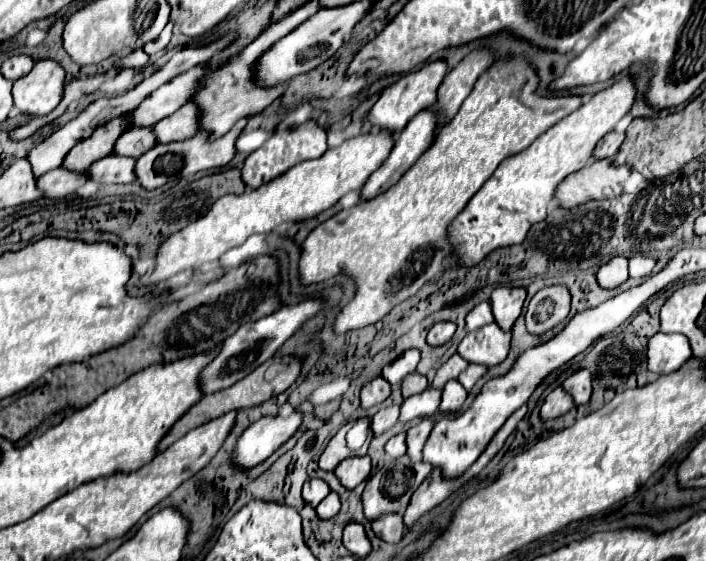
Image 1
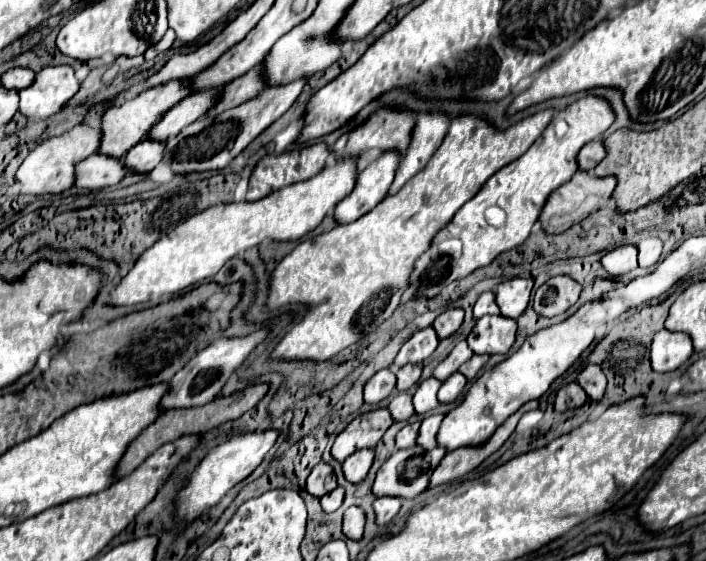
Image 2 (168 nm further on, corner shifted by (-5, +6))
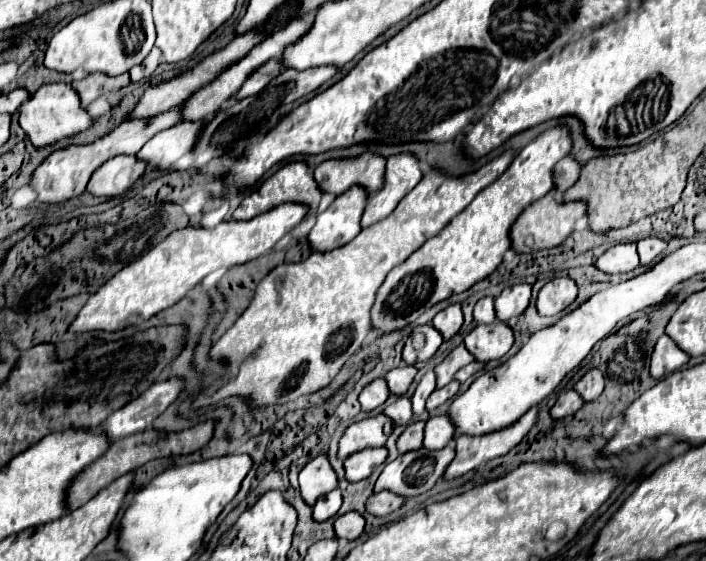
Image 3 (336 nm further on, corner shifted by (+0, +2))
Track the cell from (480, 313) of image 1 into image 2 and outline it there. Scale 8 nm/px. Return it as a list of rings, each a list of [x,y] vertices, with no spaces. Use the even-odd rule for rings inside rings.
[[[484,292],[478,302],[474,304],[474,318],[482,318],[486,314],[500,314],[498,306],[496,306],[496,300],[494,300],[494,292]]]

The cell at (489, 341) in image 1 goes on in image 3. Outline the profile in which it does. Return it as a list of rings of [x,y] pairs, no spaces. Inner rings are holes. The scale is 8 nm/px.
[[[493,322],[489,326],[479,324],[465,336],[465,348],[479,360],[497,360],[509,352],[513,344],[513,330],[505,322]]]

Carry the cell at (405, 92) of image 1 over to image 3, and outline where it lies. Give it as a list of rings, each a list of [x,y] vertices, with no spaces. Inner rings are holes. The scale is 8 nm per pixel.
[[[369,150],[355,158],[325,160],[315,168],[313,176],[317,178],[321,190],[333,194],[341,194],[345,192],[345,188],[353,184],[365,186],[369,192],[375,192],[381,188],[381,182],[385,180],[385,164],[385,156]]]

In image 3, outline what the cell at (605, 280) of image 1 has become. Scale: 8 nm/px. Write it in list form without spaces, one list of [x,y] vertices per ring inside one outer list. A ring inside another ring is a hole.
[[[615,244],[595,262],[595,266],[605,274],[623,274],[635,270],[639,266],[635,244]]]

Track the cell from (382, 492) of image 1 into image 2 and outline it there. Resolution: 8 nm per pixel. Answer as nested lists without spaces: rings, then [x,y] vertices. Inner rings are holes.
[[[412,446],[406,450],[396,450],[378,470],[374,482],[376,496],[398,496],[416,498],[428,488],[430,470],[440,464],[446,448],[436,446],[434,450],[422,450],[422,446]]]

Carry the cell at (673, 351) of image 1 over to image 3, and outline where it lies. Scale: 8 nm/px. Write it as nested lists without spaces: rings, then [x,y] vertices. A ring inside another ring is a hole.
[[[661,336],[653,348],[651,354],[651,376],[653,378],[663,378],[665,374],[671,374],[685,366],[689,362],[689,354],[683,352],[669,336]]]

